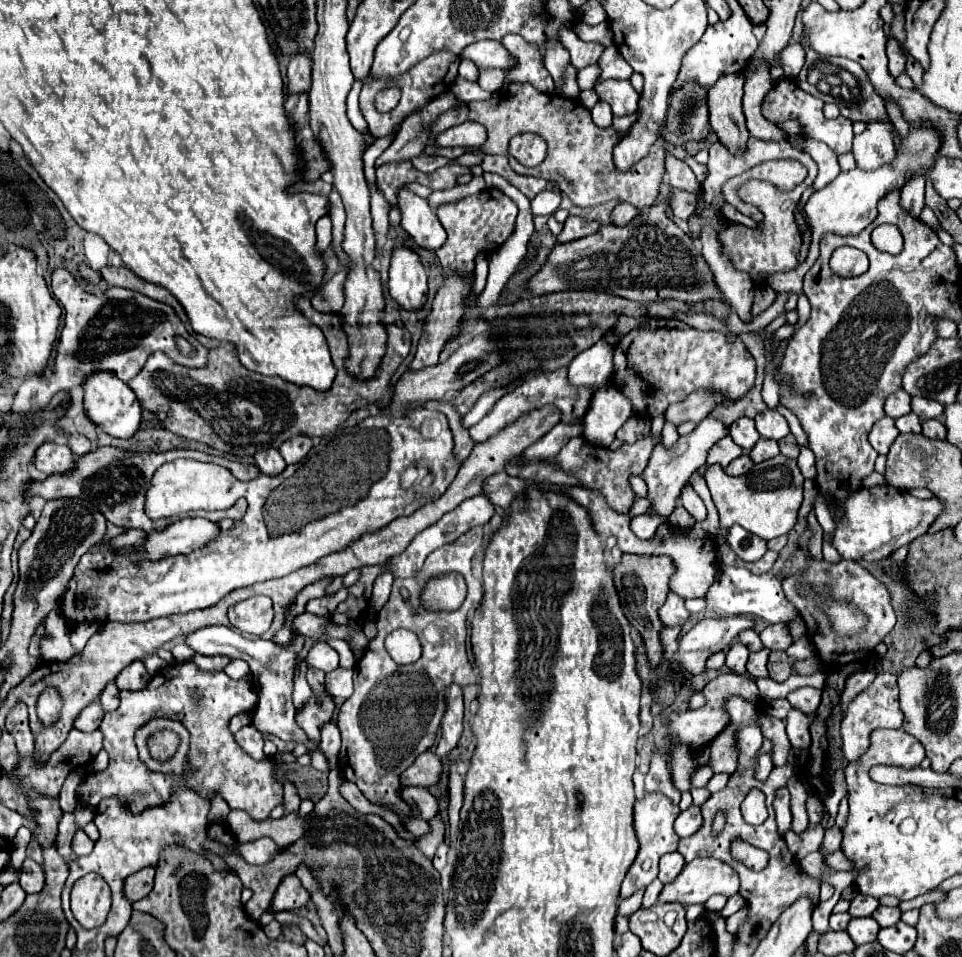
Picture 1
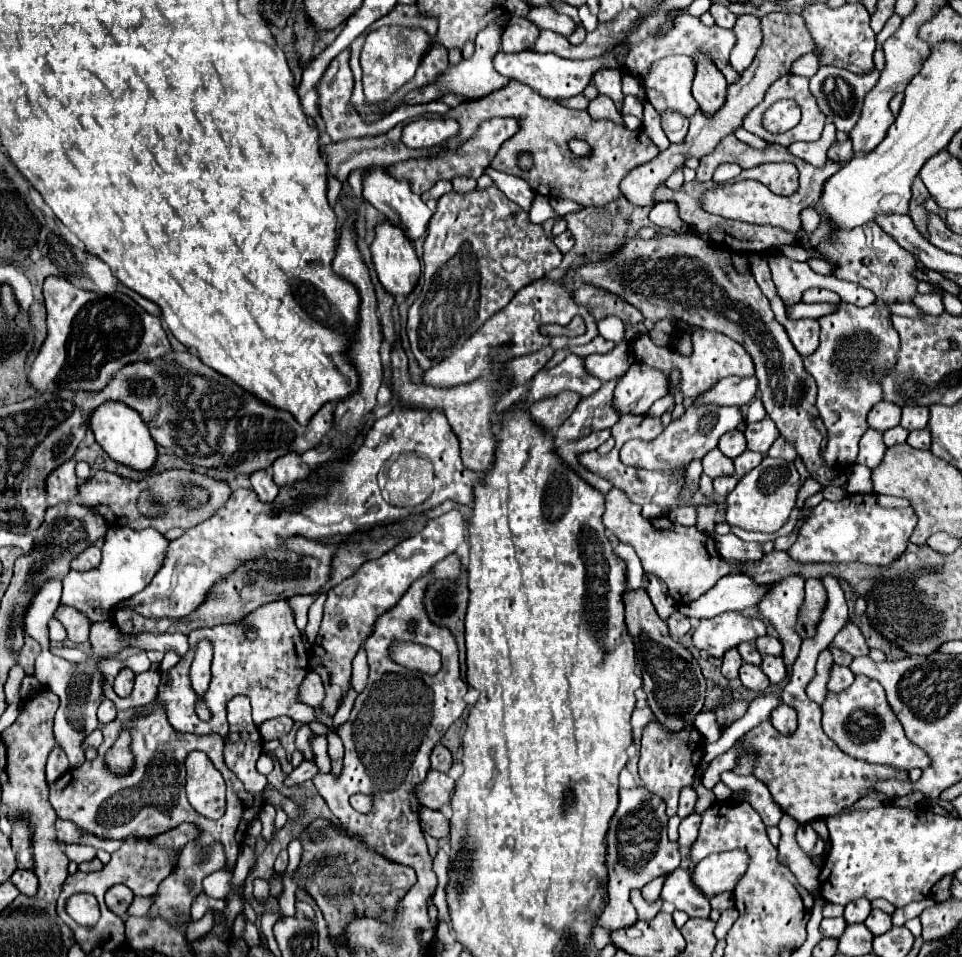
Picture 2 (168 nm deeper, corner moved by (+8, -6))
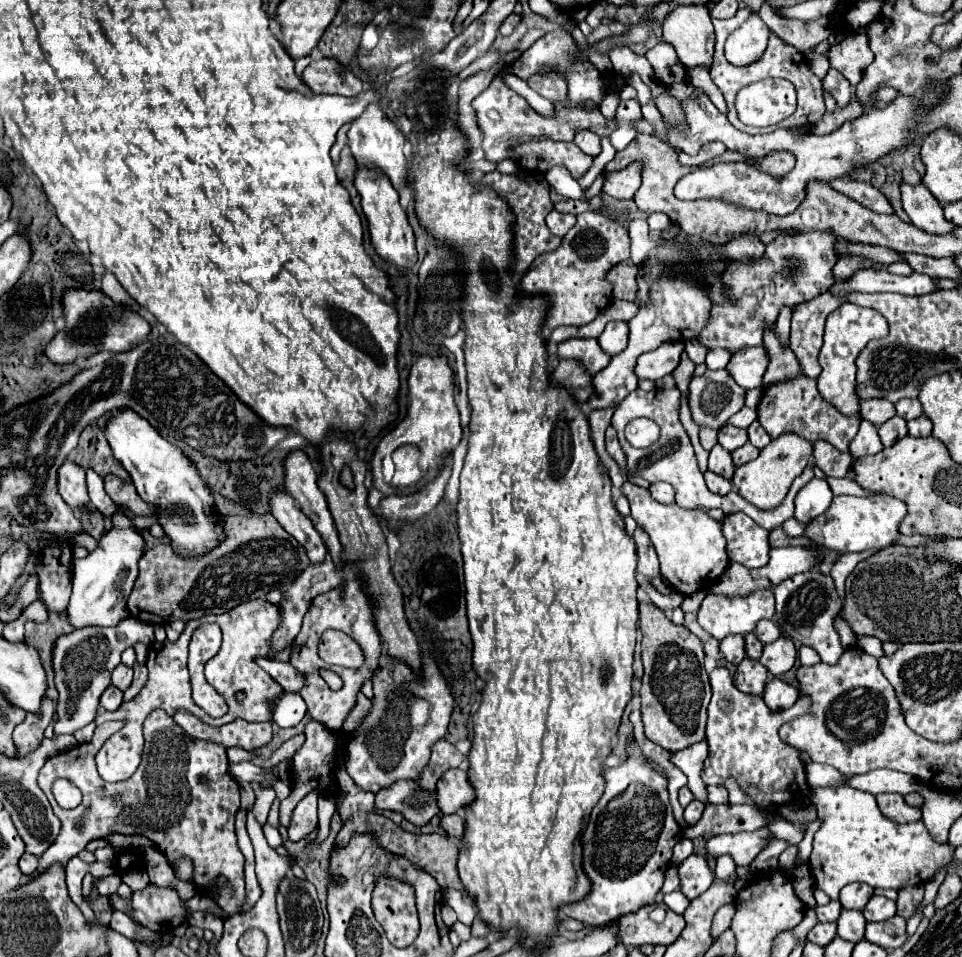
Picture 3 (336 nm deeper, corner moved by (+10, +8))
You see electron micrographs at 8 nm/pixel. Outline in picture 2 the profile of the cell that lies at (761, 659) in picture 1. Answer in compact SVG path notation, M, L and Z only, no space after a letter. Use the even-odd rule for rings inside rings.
M744 663L740 667L740 681L746 689L750 691L756 691L756 693L762 693L766 691L766 687L770 685L770 681L766 679L766 675L762 673L762 669L758 665L748 665Z

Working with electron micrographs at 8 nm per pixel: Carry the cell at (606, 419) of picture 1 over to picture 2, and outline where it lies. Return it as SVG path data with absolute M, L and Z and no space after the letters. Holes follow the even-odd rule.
M634 363L626 371L626 375L620 377L618 387L614 391L614 403L622 415L644 415L656 399L668 395L668 389L670 383L664 371Z

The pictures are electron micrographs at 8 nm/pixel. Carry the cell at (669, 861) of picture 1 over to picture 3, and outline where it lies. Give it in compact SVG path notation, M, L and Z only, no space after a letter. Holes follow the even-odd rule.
M690 855L682 863L678 863L678 877L680 877L680 891L688 899L696 899L704 891L708 891L714 881L706 857L700 855Z

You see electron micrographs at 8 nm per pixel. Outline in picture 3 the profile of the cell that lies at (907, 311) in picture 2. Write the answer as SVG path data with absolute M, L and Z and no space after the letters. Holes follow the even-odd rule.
M784 305L776 319L776 329L780 333L780 339L784 339L784 343L788 341L788 333L790 333L790 315L792 315L792 309L788 305Z

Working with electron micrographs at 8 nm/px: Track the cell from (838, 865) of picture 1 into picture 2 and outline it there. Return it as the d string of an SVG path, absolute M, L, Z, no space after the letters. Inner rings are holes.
M808 823L808 825L800 825L798 831L796 831L796 841L798 841L798 845L808 853L808 851L814 849L814 845L816 845L816 841L818 841L818 833L812 829L810 823Z

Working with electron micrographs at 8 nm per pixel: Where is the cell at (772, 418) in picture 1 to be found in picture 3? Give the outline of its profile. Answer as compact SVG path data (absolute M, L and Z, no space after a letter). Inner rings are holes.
M758 419L748 427L748 441L750 441L752 445L756 445L758 449L764 449L764 447L770 443L768 433L764 431L764 427L760 425L760 421L758 421Z

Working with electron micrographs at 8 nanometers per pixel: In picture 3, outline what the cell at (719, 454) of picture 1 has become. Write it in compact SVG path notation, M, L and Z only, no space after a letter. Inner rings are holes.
M714 445L712 451L710 451L710 459L708 459L708 469L730 479L732 473L734 473L734 463L732 463L732 457L728 451L722 449L722 445Z

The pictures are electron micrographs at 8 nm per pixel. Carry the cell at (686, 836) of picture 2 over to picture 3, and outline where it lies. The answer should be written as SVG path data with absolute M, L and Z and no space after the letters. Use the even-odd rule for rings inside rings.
M694 799L694 801L684 809L684 821L686 821L686 823L690 823L690 825L694 825L694 823L700 819L702 811L704 811L704 803Z

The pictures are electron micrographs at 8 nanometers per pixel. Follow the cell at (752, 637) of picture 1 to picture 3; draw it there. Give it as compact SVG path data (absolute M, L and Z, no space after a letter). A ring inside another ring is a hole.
M748 633L748 635L744 635L744 639L746 639L746 655L750 659L760 659L760 655L762 655L762 643L756 639L756 635Z

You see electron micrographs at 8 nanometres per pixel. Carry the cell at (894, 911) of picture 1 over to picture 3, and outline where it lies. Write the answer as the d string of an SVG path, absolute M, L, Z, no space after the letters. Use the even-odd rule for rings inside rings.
M874 895L868 905L864 907L864 917L866 921L886 921L890 919L892 915L896 915L896 903L886 899L886 897L880 897L880 895Z

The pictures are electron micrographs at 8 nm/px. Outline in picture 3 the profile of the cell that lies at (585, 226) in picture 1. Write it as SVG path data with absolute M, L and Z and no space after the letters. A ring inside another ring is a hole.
M552 211L552 213L546 217L546 225L548 225L548 229L550 229L556 237L564 237L574 223L576 223L576 217L574 217L574 215L566 215L566 213L558 213L558 211Z

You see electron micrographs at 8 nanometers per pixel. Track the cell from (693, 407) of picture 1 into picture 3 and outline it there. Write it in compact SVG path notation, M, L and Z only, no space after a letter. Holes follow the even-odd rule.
M760 345L734 353L726 369L740 387L754 389L762 385L762 375L766 371L766 365L768 365L768 355L766 349Z

